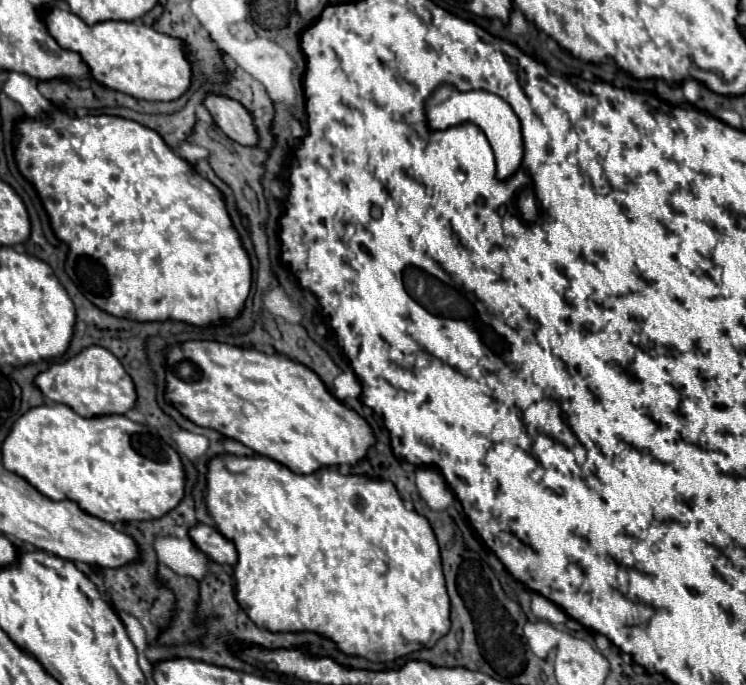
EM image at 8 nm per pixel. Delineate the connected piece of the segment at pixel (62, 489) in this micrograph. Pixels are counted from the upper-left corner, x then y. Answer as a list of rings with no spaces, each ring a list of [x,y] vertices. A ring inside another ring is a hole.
[[[41,405],[27,411],[13,423],[3,447],[3,465],[23,477],[39,493],[53,501],[71,499],[91,517],[107,523],[159,519],[179,505],[185,493],[185,467],[177,451],[165,443],[159,433],[141,423],[133,423],[125,415],[107,415],[85,419],[67,405]]]

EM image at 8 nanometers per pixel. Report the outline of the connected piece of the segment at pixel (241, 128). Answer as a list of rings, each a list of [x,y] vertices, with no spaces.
[[[209,95],[205,99],[205,107],[213,115],[217,127],[227,137],[237,141],[239,145],[247,145],[247,147],[255,147],[257,145],[257,141],[259,141],[257,127],[253,123],[251,113],[241,103],[231,101],[227,97]]]

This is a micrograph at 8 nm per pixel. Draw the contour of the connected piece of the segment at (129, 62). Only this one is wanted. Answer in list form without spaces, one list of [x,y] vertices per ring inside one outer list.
[[[53,7],[45,13],[45,23],[53,39],[69,51],[75,51],[91,69],[91,77],[109,89],[147,101],[175,101],[191,85],[191,61],[181,39],[159,33],[141,21],[105,21],[87,25],[67,7]]]

